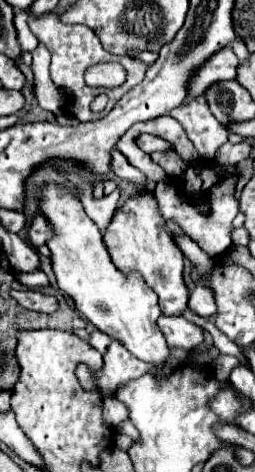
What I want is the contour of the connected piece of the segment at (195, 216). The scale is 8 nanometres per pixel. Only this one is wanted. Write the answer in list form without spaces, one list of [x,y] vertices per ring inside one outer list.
[[[163,179],[157,183],[155,187],[155,197],[159,199],[159,207],[161,207],[161,213],[165,219],[175,219],[183,231],[191,237],[195,243],[199,243],[199,247],[203,251],[207,251],[211,257],[213,255],[219,255],[223,253],[225,249],[231,247],[231,231],[233,231],[233,219],[235,215],[239,213],[239,199],[235,195],[221,195],[221,197],[215,197],[209,201],[209,213],[203,213],[201,209],[197,209],[195,205],[191,205],[183,193],[177,191],[177,187],[169,181],[169,179]]]

